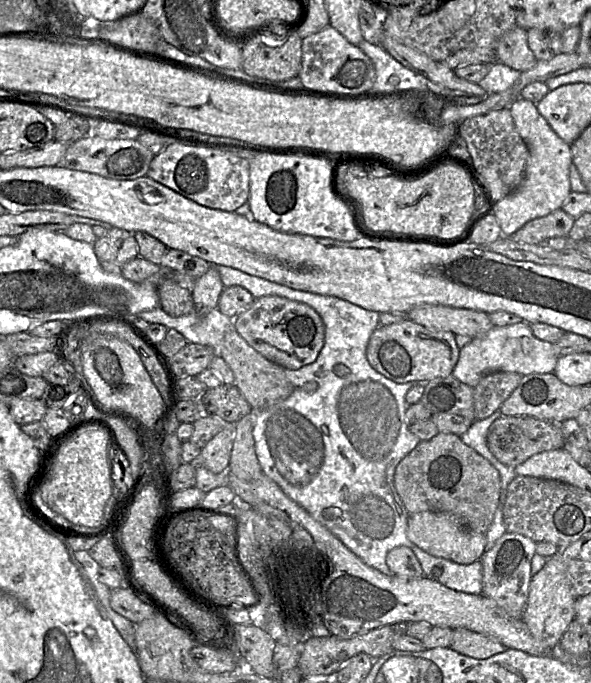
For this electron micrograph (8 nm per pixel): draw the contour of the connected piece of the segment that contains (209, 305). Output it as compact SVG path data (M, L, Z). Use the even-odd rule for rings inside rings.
M211 265L209 270L194 282L192 297L199 314L218 308L220 295L225 288L215 266L223 265Z

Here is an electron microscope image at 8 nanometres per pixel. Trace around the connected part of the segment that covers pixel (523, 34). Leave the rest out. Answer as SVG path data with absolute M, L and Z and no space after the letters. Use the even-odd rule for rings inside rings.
M518 25L498 39L496 53L497 61L520 72L531 69L538 61L528 46L527 29Z

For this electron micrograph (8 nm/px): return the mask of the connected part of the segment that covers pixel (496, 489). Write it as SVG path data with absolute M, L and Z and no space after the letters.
M441 432L430 440L421 441L398 463L394 486L410 515L424 511L451 513L459 517L468 528L482 534L486 534L493 522L501 493L501 479L496 468L467 446L459 436Z

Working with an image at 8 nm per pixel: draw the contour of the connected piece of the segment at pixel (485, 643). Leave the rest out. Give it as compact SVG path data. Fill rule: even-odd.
M464 628L453 629L449 647L458 653L476 659L486 659L507 649L491 637Z

